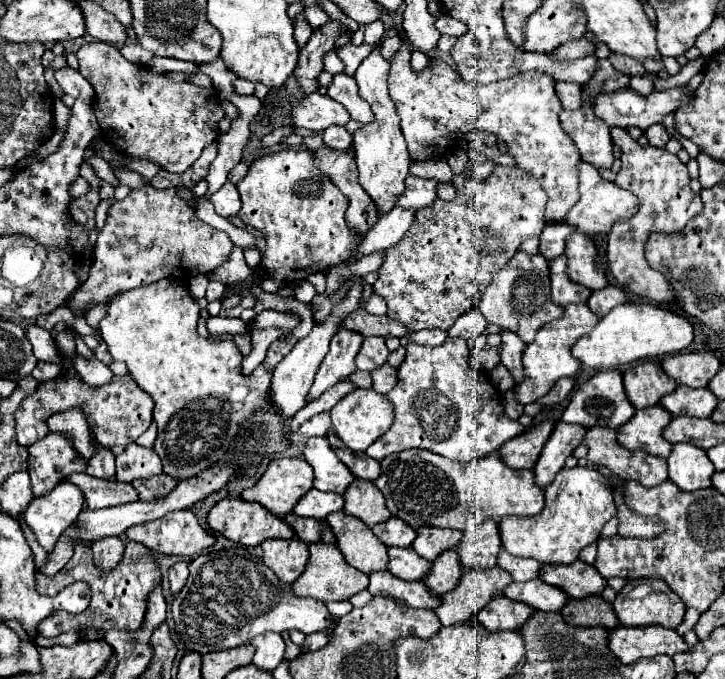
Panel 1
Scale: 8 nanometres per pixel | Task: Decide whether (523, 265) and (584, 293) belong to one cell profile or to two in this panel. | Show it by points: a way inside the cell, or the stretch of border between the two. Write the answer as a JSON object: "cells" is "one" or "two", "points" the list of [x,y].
{"cells":"two","points":[[549,261],[548,266],[551,284],[551,299],[555,305],[562,306],[562,308],[564,308]]}

